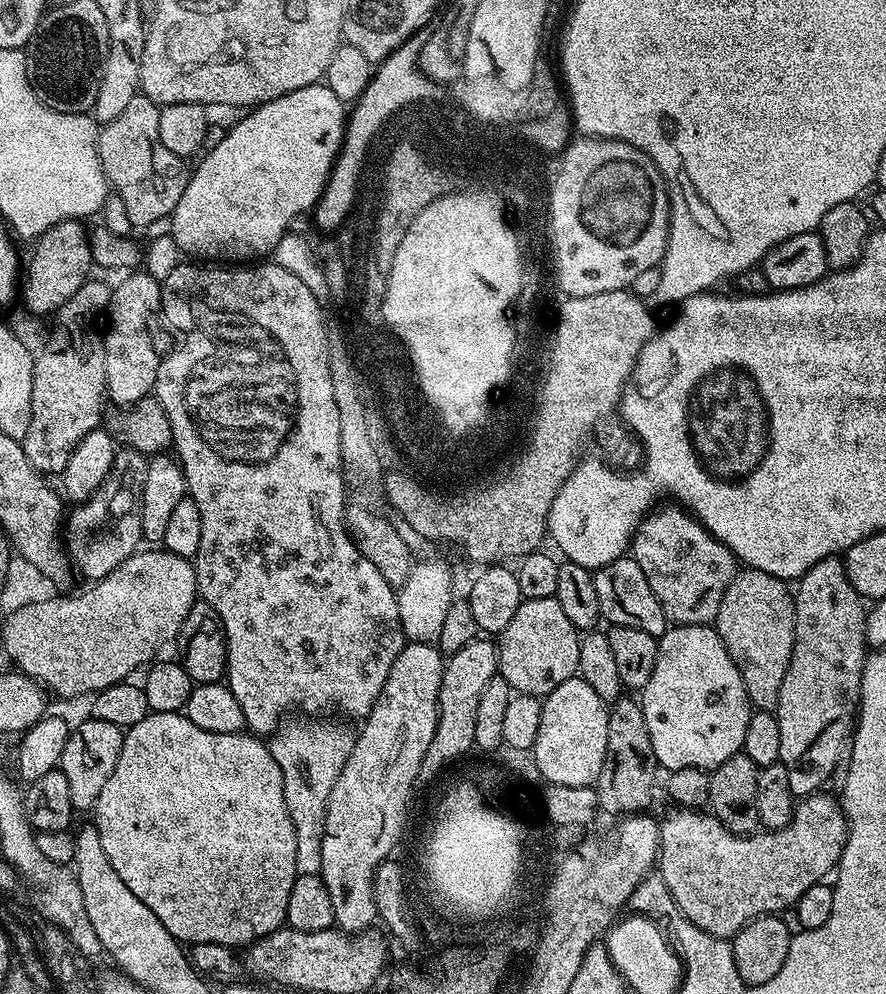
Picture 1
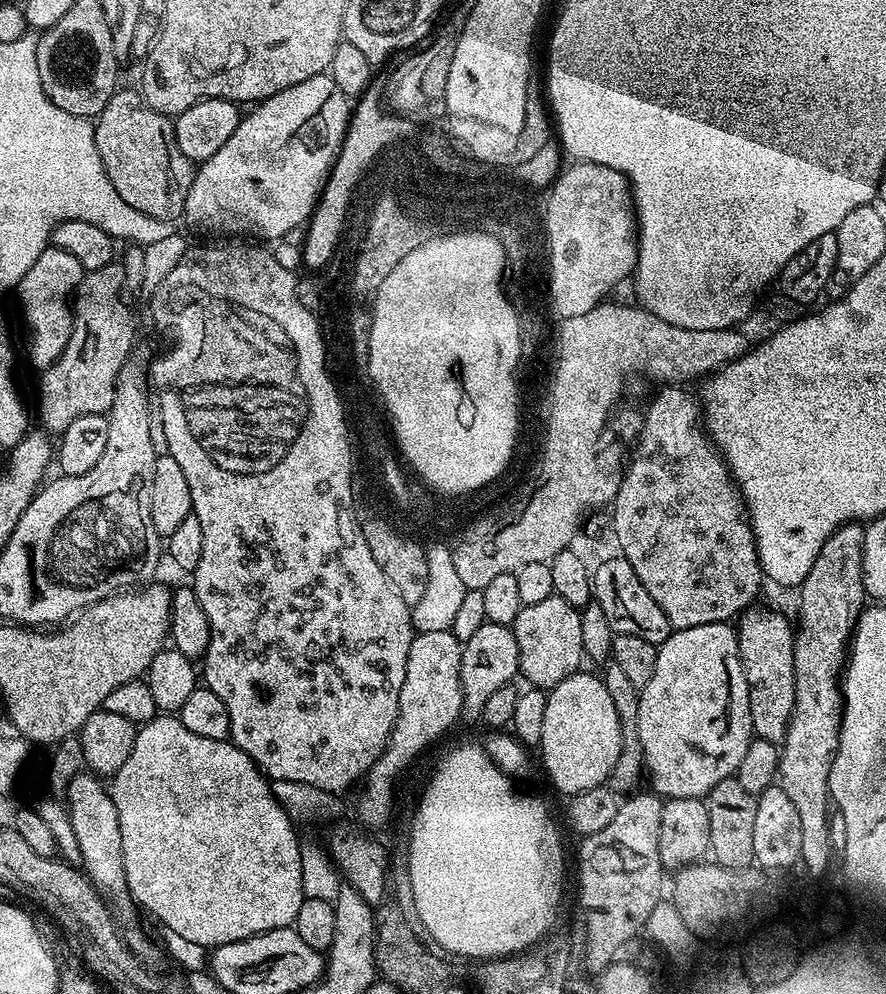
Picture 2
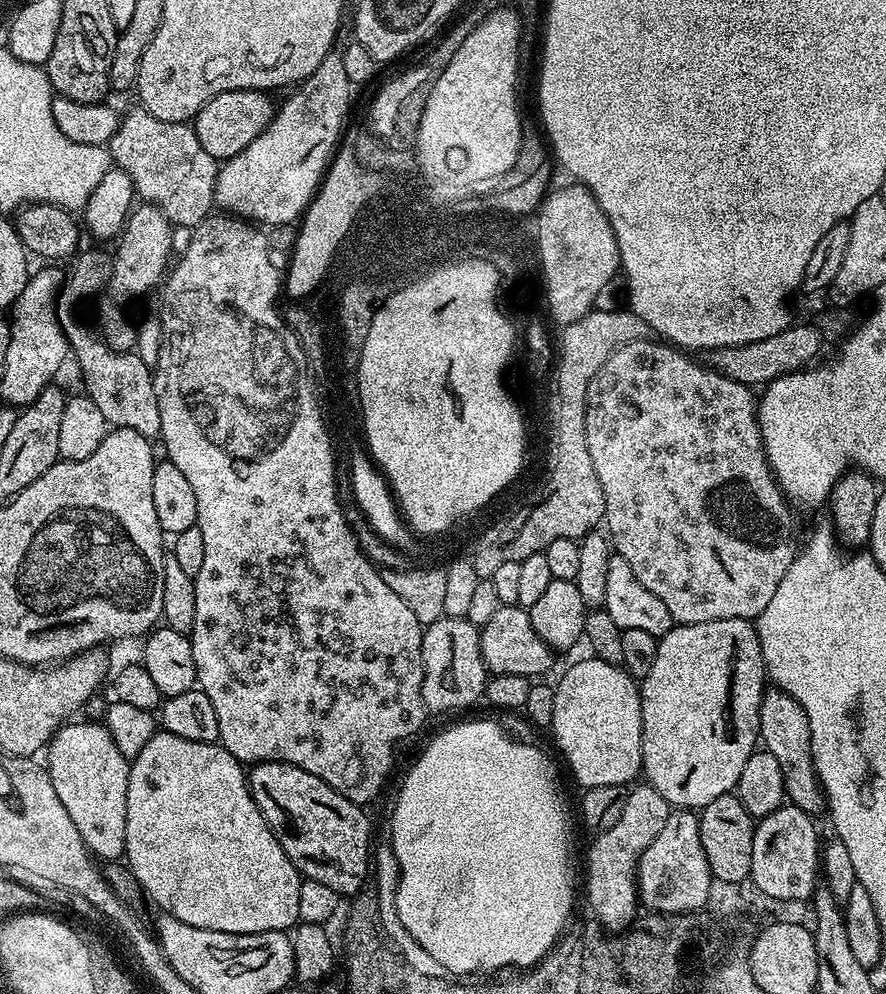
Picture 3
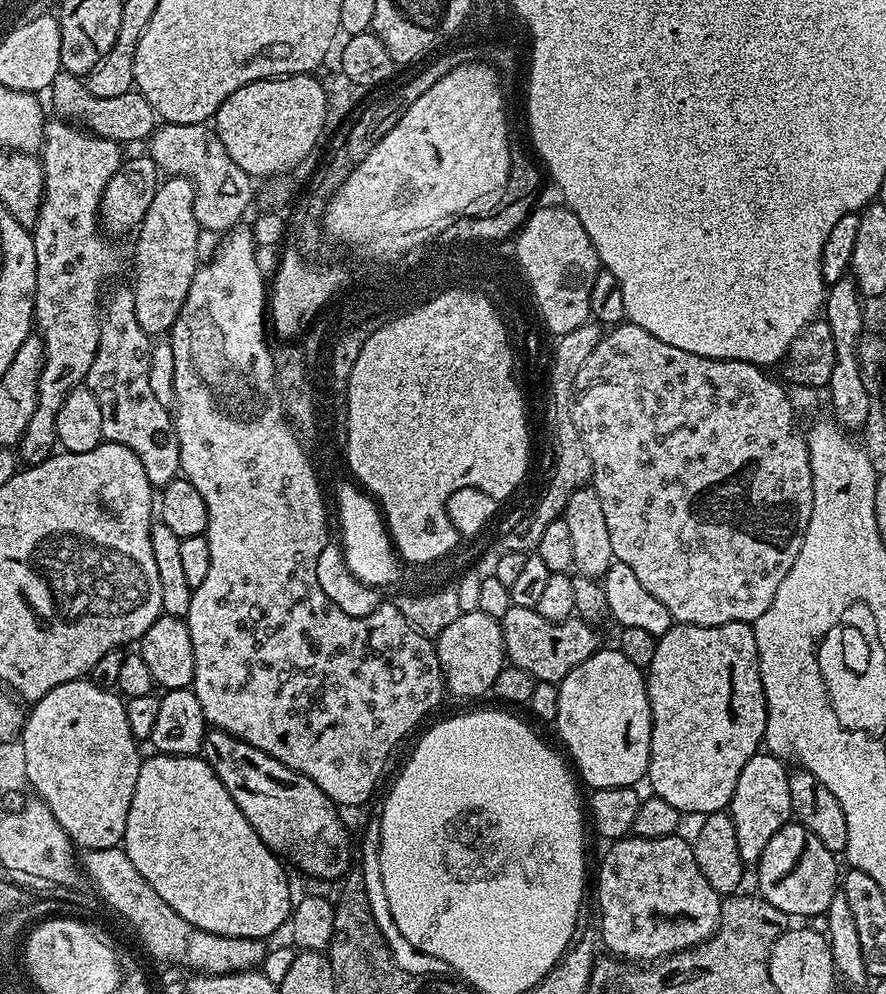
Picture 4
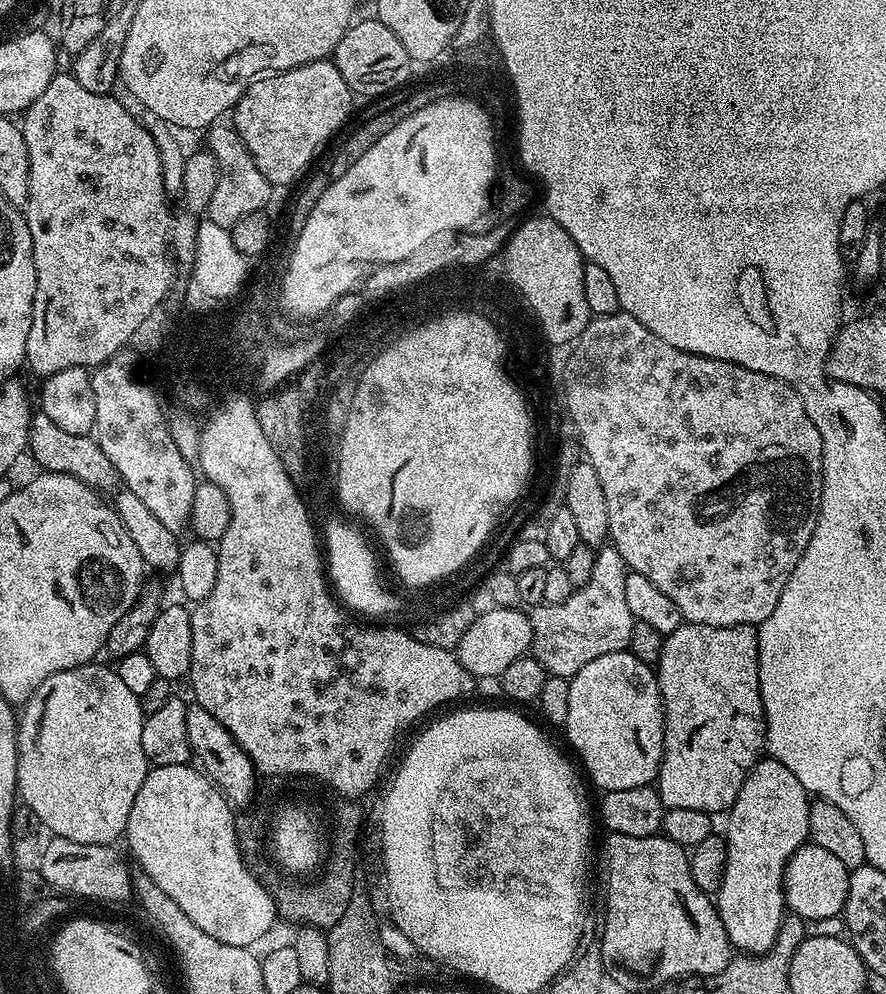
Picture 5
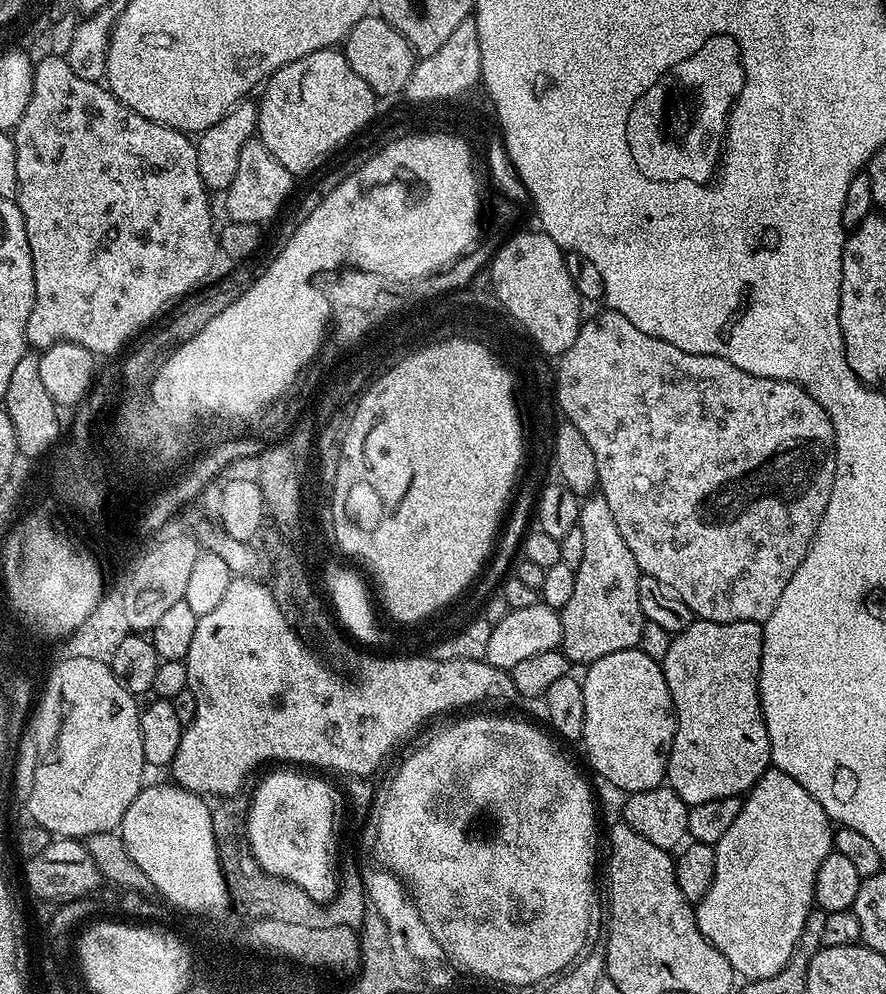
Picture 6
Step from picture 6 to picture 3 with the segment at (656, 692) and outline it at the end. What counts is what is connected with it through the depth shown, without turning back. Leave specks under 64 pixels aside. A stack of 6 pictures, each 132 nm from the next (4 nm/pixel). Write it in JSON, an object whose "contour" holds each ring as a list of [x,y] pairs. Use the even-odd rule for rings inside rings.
{"contour":[[[587,659],[570,665],[561,674],[560,685],[555,685],[551,735],[556,735],[556,744],[581,789],[631,785],[642,772],[642,706],[637,681],[619,664]]]}

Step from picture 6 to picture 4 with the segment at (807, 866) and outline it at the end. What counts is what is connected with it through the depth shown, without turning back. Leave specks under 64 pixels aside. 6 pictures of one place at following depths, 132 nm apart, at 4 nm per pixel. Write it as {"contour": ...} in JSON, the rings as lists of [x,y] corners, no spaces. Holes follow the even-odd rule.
{"contour":[[[761,750],[750,758],[750,762],[746,762],[746,766],[742,766],[742,774],[738,774],[738,786],[734,786],[730,815],[734,830],[738,833],[738,852],[742,854],[745,865],[755,865],[762,850],[766,850],[766,842],[770,842],[770,838],[774,838],[774,834],[778,834],[778,830],[782,830],[782,826],[793,819],[789,769],[784,768],[784,763],[781,757]]]}

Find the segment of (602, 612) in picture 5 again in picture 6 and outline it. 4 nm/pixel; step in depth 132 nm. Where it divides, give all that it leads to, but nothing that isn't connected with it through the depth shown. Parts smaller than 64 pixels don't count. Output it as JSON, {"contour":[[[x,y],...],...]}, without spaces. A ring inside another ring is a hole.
{"contour":[[[592,494],[580,505],[580,523],[578,525],[586,541],[584,557],[575,568],[576,581],[574,594],[564,608],[559,609],[562,624],[560,648],[569,665],[587,666],[598,662],[598,658],[606,658],[606,654],[618,654],[618,650],[630,650],[637,647],[642,638],[642,626],[646,622],[642,614],[642,602],[638,602],[638,582],[641,570],[638,562],[634,562],[634,554],[630,554],[630,546],[622,542],[622,534],[618,534],[618,525],[614,522],[614,514],[610,514],[610,505],[603,494]]]}

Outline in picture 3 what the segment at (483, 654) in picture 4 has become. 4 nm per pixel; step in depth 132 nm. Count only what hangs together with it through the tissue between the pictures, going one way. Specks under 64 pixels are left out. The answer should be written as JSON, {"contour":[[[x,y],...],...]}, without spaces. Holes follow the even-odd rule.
{"contour":[[[443,615],[424,628],[422,638],[422,698],[424,707],[432,712],[456,712],[471,704],[481,703],[484,687],[490,679],[480,649],[480,628],[463,616]]]}

